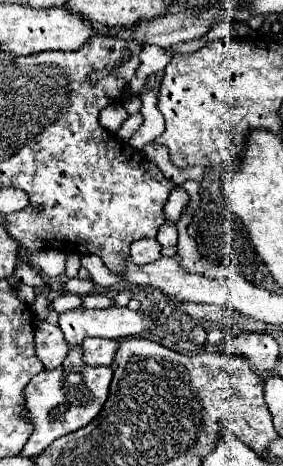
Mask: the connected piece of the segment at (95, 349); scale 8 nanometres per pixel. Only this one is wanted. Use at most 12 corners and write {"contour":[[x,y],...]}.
{"contour":[[84,338],[82,360],[88,366],[110,366],[118,342]]}

